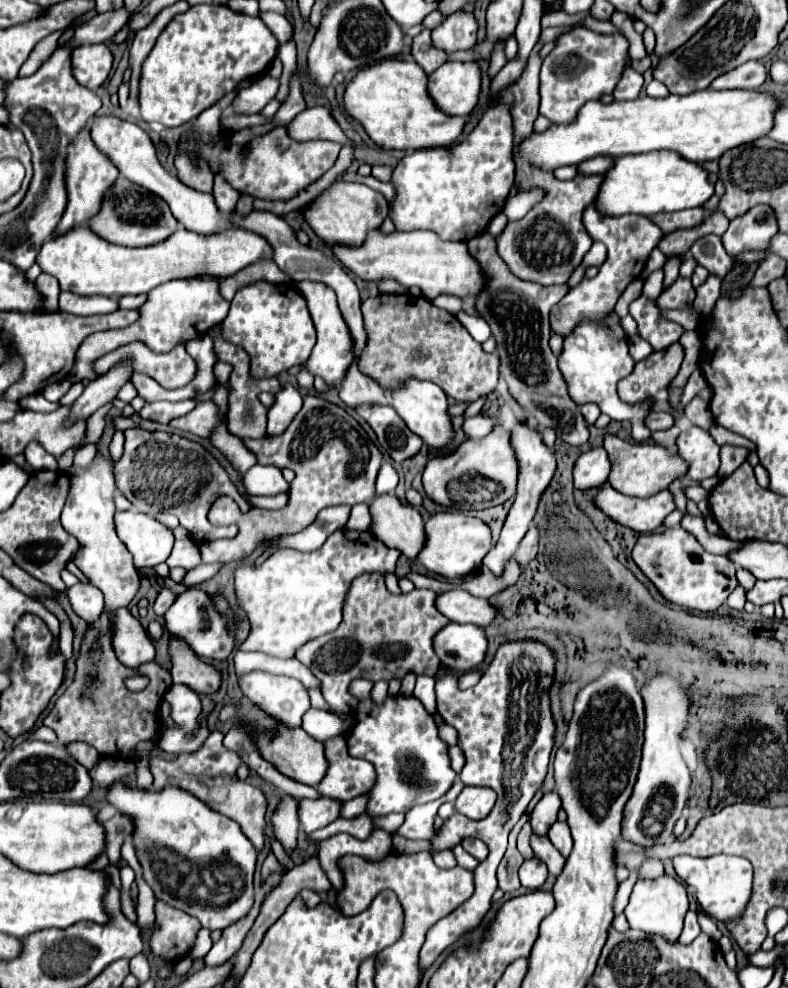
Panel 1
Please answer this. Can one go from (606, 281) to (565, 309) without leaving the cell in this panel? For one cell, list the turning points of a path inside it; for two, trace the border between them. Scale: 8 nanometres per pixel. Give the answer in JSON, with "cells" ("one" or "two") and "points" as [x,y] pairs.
{"cells":"one","points":[[597,281],[585,304]]}

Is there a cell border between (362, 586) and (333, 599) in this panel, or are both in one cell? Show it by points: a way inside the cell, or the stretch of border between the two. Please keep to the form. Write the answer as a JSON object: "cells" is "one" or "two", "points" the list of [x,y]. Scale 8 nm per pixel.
{"cells":"two","points":[[320,637],[335,631],[341,624],[342,610],[347,593],[351,588],[352,582],[357,577],[365,573],[378,573],[384,576]]}

